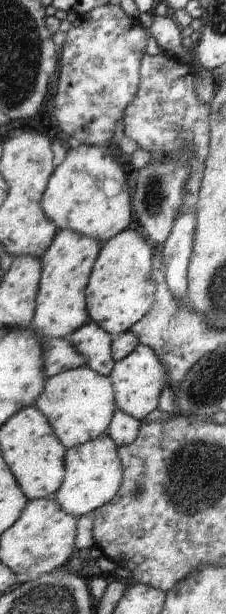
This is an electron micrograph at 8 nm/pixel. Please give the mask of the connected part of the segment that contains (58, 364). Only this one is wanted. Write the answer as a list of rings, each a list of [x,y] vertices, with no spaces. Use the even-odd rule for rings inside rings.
[[[44,338],[44,370],[47,378],[62,374],[67,370],[88,366],[88,358],[76,350],[68,338]]]

